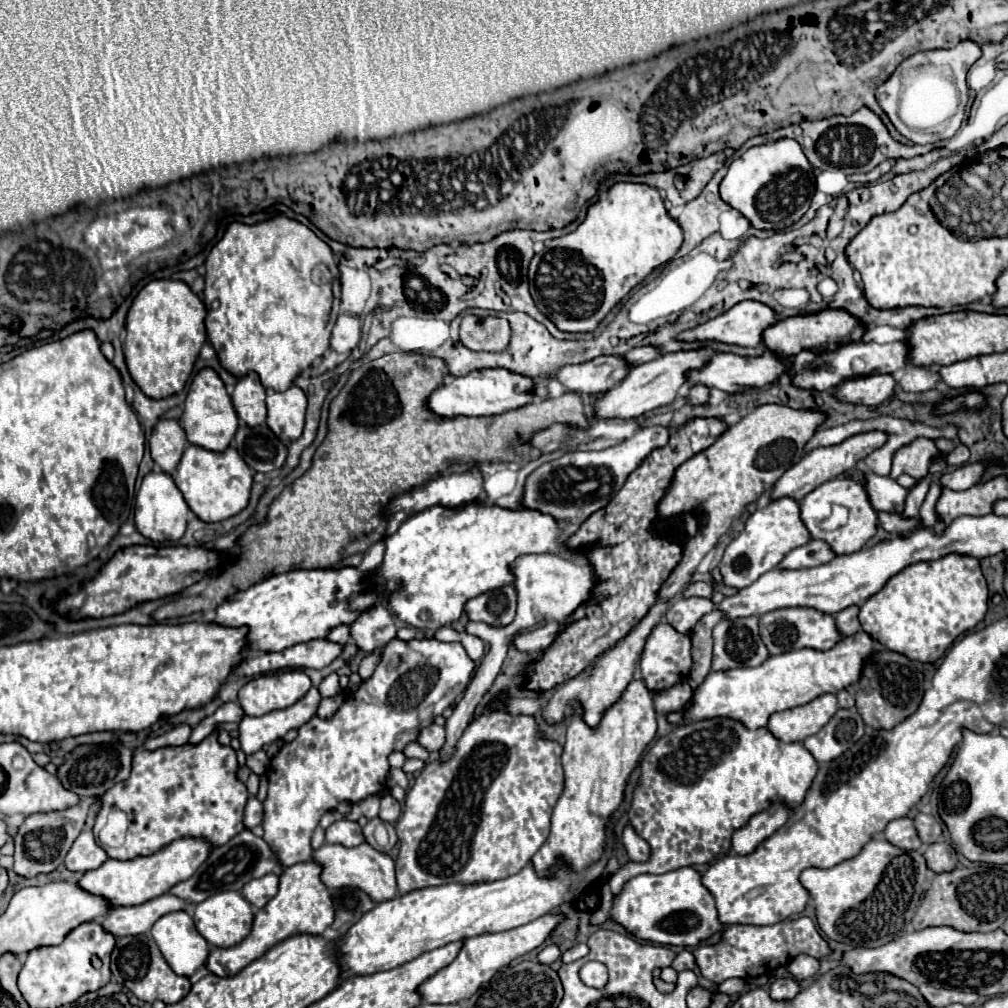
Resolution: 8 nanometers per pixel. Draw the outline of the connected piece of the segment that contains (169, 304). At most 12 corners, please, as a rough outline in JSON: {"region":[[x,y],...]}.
{"region":[[151,281],[127,315],[125,363],[153,399],[181,393],[207,309]]}

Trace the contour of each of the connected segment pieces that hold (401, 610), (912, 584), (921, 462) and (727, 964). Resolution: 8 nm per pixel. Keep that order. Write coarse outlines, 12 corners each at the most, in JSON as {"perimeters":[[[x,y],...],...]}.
{"perimeters":[[[425,509],[385,541],[387,603],[419,629],[561,553],[535,509]],[[977,557],[893,575],[859,621],[883,647],[935,663],[987,611]],[[917,439],[893,457],[891,477],[909,473],[915,479],[929,473],[937,447]],[[809,917],[729,925],[693,949],[713,983],[829,953]]]}

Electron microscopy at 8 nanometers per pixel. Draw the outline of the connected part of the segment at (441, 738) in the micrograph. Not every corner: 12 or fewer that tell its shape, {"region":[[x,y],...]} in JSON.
{"region":[[439,725],[421,729],[419,745],[435,753],[445,743],[445,729]]}

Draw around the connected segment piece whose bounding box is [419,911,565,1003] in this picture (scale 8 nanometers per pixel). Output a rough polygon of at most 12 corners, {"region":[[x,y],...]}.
{"region":[[553,911],[505,933],[465,939],[419,987],[425,1003],[469,999],[499,969],[541,947]]}

